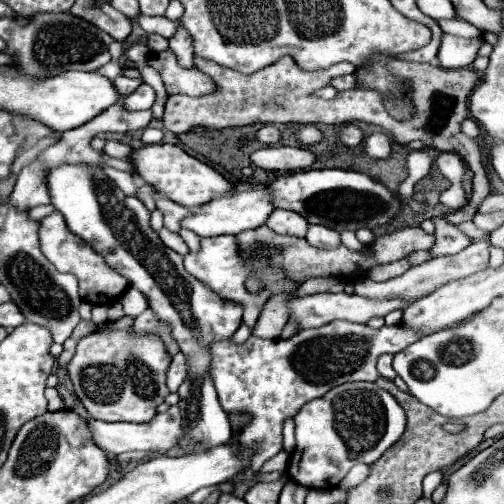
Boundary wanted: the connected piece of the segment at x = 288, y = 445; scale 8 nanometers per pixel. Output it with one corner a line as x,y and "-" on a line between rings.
288,418
284,422
284,450
290,454
294,448
296,448
296,442
294,442
294,420

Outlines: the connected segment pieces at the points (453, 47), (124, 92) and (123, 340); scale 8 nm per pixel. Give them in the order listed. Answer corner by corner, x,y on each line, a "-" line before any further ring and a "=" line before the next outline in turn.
442,36
442,46
438,50
438,60
442,68
468,68
476,60
476,52
484,40
482,38
456,38
=
116,78
114,80
116,92
120,92
120,96
128,96
128,92
134,92
140,86
140,80
132,80
132,78
=
98,328
78,342
76,354
68,364
68,376
78,400
92,418
104,422
148,422
168,394
168,366
170,354
160,336
132,334
130,328

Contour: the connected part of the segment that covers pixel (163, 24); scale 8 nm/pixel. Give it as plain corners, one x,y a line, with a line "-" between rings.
138,16
138,24
144,32
156,32
164,38
170,38
174,32
174,22
168,18
148,18
148,16

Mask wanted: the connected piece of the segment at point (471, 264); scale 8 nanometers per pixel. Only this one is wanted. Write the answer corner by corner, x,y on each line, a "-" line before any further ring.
472,242
468,248
464,248
462,252
454,254
454,256
442,256
442,258
436,258
436,260
432,258
430,262
424,262
416,268
410,268
402,276
386,280
386,282
374,282
374,280
366,278
366,280
362,280
354,286
354,292
360,294
360,296
368,296
368,298
394,298
394,296
422,298
422,296
428,296
430,292
434,292
442,284
448,284
452,280
466,278
474,272
484,270
488,266
488,246
490,246
490,242

